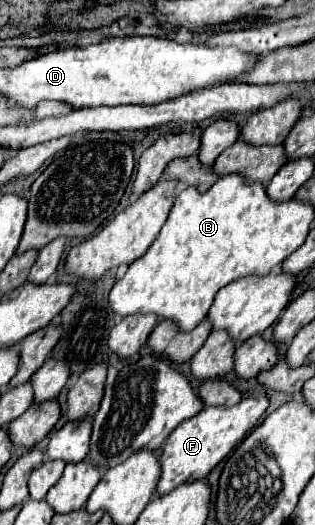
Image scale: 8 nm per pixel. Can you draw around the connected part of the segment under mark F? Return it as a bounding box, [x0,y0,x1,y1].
[156,397,268,495]

